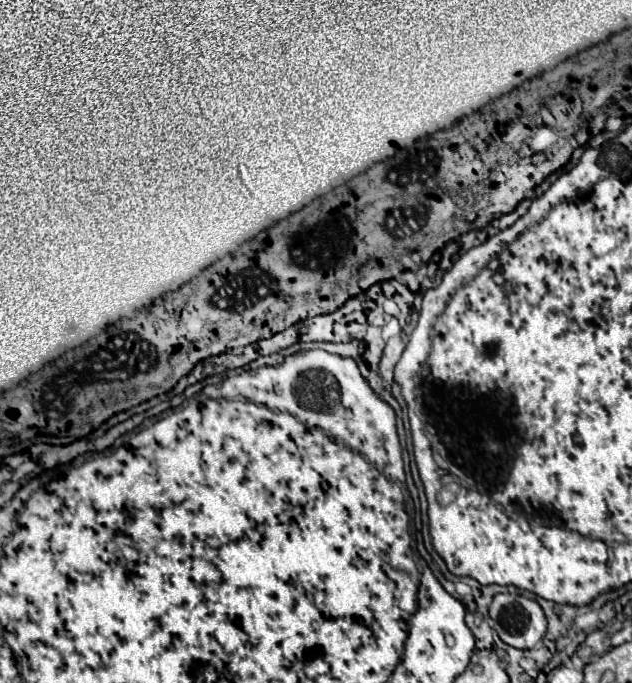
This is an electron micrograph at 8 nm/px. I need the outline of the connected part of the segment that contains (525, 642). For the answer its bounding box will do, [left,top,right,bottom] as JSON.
[489,595,547,649]

